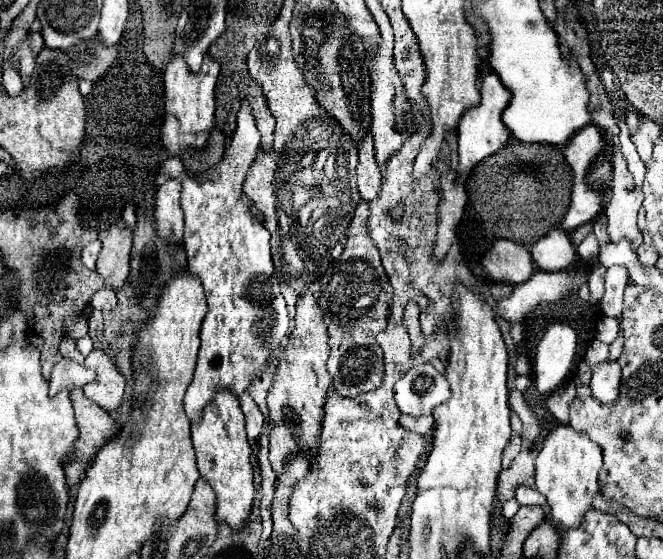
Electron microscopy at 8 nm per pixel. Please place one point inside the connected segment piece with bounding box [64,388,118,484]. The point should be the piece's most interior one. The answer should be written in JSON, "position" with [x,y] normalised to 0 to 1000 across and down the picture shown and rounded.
{"position":[145,766]}

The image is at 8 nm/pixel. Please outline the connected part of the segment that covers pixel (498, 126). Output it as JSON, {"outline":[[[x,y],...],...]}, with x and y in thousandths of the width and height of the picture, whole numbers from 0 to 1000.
{"outline":[[[736,132],[727,143],[724,165],[727,165],[724,186],[703,197],[694,222],[691,222],[691,275],[694,275],[694,293],[688,301],[691,318],[703,315],[733,279],[754,268],[769,247],[766,229],[760,229],[760,218],[754,215],[754,200],[760,197],[760,186],[766,186],[766,172],[769,172],[766,157],[760,157],[760,150],[754,150],[754,140],[748,132]]]}

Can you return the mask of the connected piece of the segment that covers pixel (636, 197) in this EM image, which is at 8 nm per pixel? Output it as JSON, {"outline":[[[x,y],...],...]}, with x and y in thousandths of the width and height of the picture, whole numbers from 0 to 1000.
{"outline":[[[926,247],[926,279],[923,279],[923,358],[914,369],[914,390],[917,390],[917,419],[920,429],[929,433],[935,426],[947,426],[956,444],[962,444],[968,419],[962,408],[962,379],[971,361],[971,343],[956,329],[953,311],[947,308],[944,286],[935,272],[935,250]]]}

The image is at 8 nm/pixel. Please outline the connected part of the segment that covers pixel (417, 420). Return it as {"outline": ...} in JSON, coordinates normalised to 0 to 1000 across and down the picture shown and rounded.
{"outline":[[[612,741],[603,744],[603,762],[630,776],[646,776],[652,769],[652,758],[655,758],[652,744],[612,744]]]}

